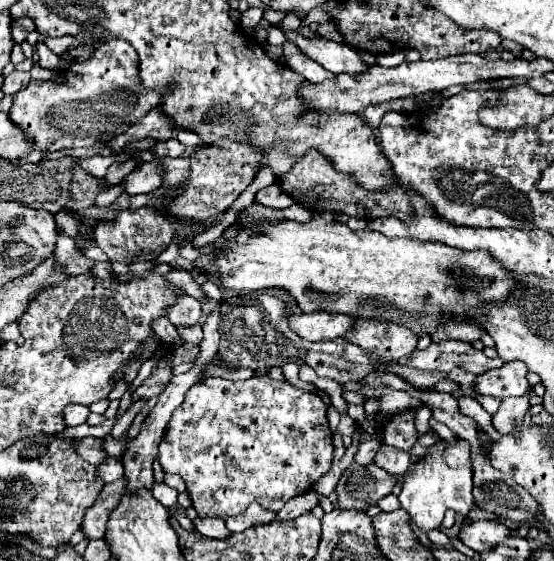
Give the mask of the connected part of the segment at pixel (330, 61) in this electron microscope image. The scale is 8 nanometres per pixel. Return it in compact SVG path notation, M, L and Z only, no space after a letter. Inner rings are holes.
M284 33L286 39L294 41L304 55L308 55L310 59L314 59L316 63L320 63L324 69L332 71L332 73L348 73L352 77L364 73L366 69L370 69L370 65L366 65L360 55L350 49L348 45L336 43L336 41L322 41L322 39L306 39L300 33Z

